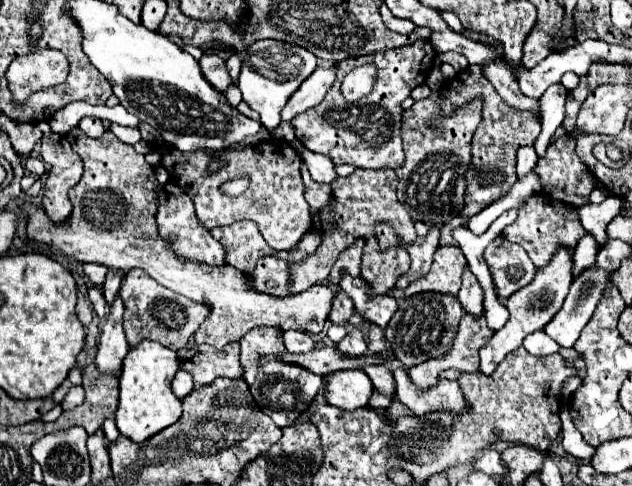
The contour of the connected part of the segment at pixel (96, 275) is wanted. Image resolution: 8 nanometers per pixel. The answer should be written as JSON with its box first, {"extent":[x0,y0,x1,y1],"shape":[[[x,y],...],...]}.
{"extent":[84,263,108,287],"shape":[[[84,263],[84,273],[86,273],[86,277],[88,277],[96,287],[102,287],[102,285],[104,285],[104,277],[106,277],[106,273],[108,273],[108,267],[98,265],[98,263]]]}

